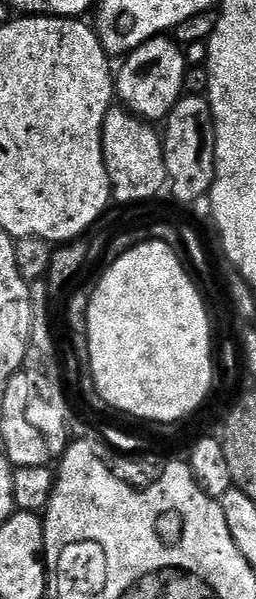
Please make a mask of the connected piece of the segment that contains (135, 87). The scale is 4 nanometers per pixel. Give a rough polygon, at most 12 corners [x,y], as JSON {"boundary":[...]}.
{"boundary":[[173,37],[148,39],[115,71],[120,106],[168,119],[187,64]]}

